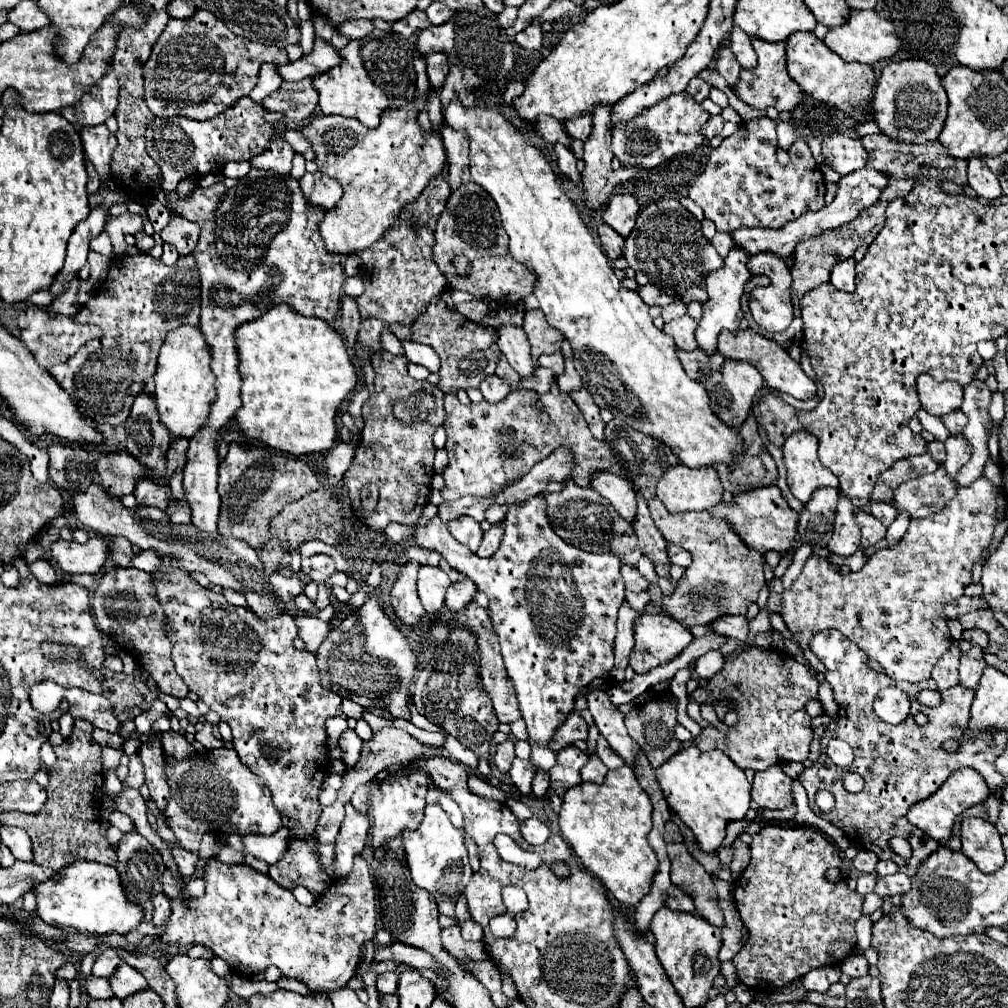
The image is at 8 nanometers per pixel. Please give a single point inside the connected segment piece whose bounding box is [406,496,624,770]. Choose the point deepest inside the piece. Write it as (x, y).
(553, 606)

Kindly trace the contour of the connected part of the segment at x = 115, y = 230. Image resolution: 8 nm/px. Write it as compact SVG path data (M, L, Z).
M124 212L120 216L110 216L108 218L108 224L106 224L106 232L110 236L114 247L114 257L116 256L132 256L139 254L140 250L136 246L130 246L125 242L124 236L127 234L136 234L140 230L143 230L143 219L136 214L130 214L130 212Z

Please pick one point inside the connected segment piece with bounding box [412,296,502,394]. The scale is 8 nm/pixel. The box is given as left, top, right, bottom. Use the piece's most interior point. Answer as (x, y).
(464, 360)

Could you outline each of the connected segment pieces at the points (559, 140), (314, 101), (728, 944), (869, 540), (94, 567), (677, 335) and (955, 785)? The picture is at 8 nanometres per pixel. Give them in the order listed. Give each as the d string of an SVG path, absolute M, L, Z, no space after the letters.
M542 116L538 120L538 130L542 132L542 138L552 146L554 144L564 144L564 146L570 148L570 144L572 144L570 136L564 130L564 124L560 120L552 118L552 116Z
M312 78L300 82L282 82L280 88L266 96L260 106L266 112L280 112L292 122L308 120L318 106L318 92L312 88Z
M720 898L720 908L724 912L726 926L722 928L722 948L720 948L718 958L720 962L726 962L726 960L732 960L740 952L740 948L744 946L748 938L748 930L744 928L732 898Z
M858 510L856 524L862 530L862 548L870 548L886 536L886 526L882 522L878 522L878 518L874 518L870 512Z
M90 536L86 544L78 544L78 542L66 542L66 540L58 540L52 544L52 550L50 550L50 556L56 558L56 562L60 564L60 568L68 574L96 574L106 558L110 554L110 540L106 536Z
M682 316L682 318L670 320L670 322L664 324L662 330L674 338L674 342L676 342L676 346L680 350L694 350L694 348L698 348L698 342L694 338L696 320L692 320L690 316Z
M962 768L962 770L956 770L930 798L926 798L926 800L922 800L922 802L910 806L906 818L908 818L916 828L920 828L926 836L930 836L930 838L934 838L936 842L944 844L944 842L950 840L950 828L954 826L956 816L962 814L966 808L984 802L988 796L990 796L990 790L988 790L984 778L982 778L978 772L974 772L974 770Z

